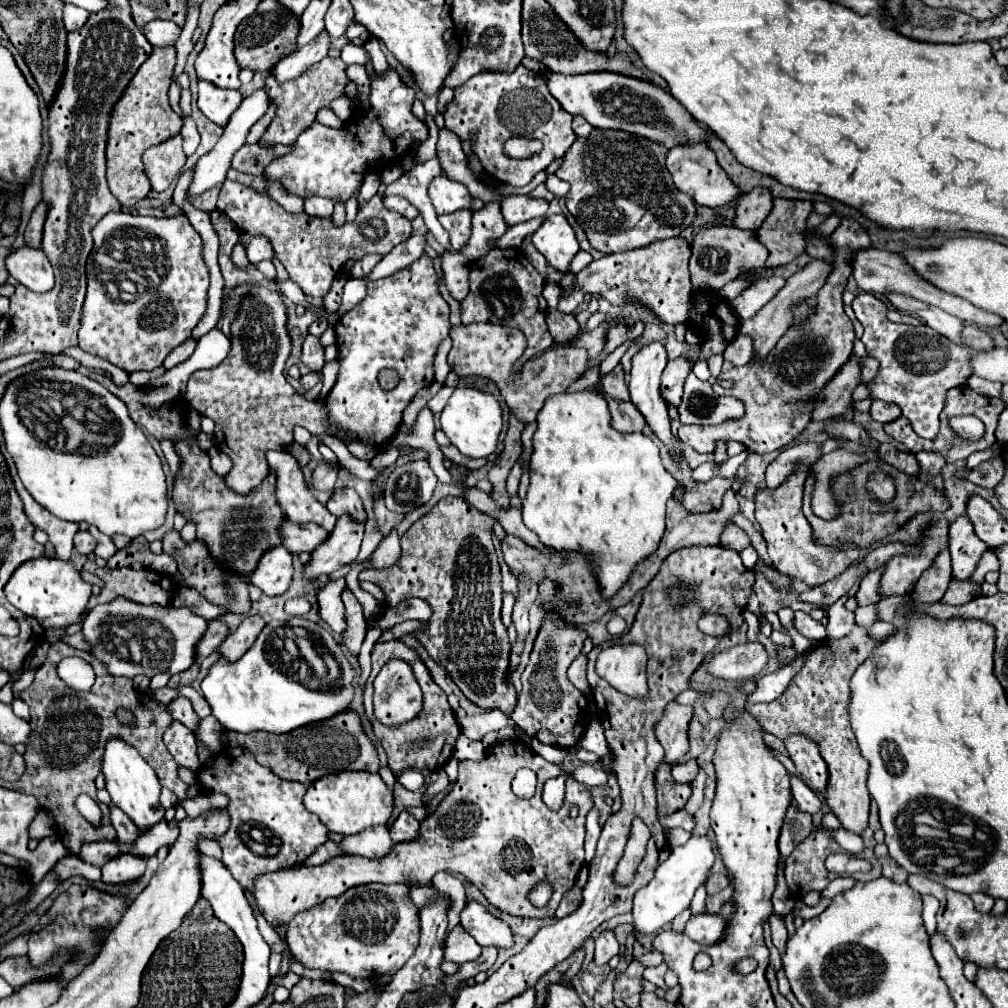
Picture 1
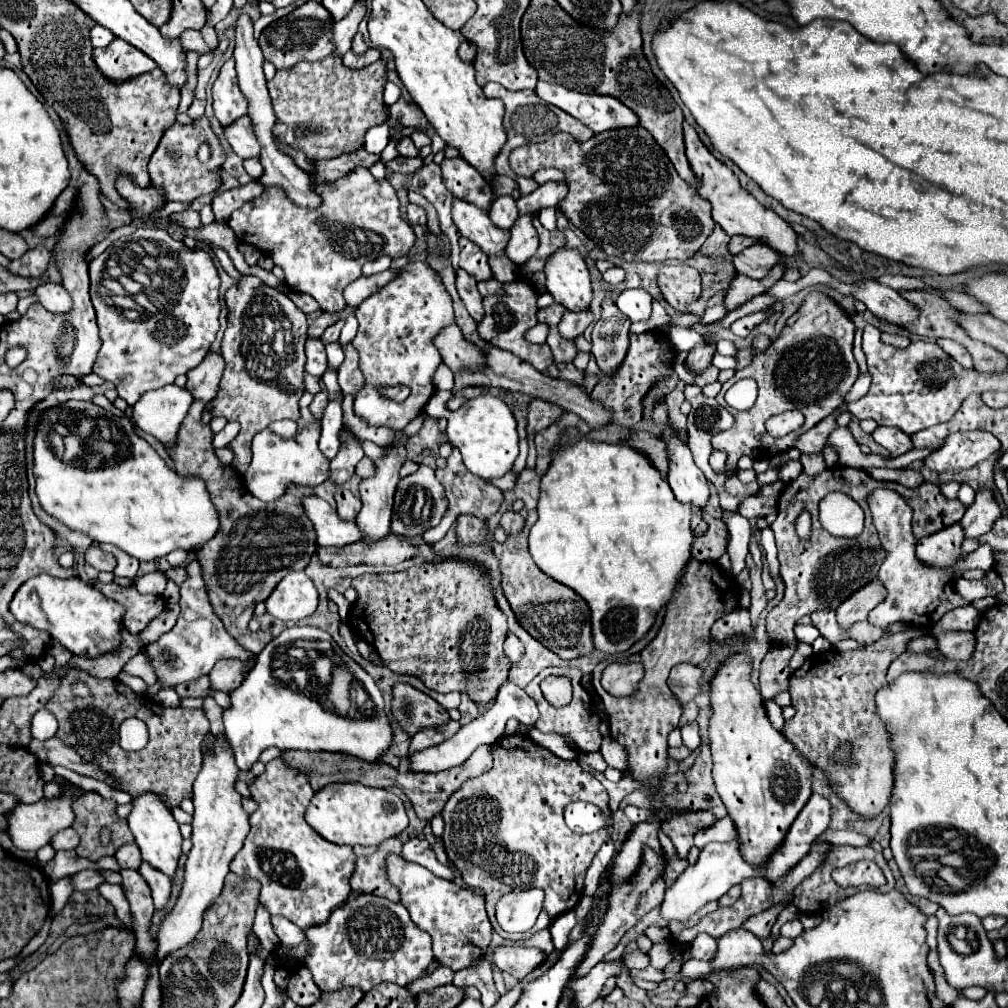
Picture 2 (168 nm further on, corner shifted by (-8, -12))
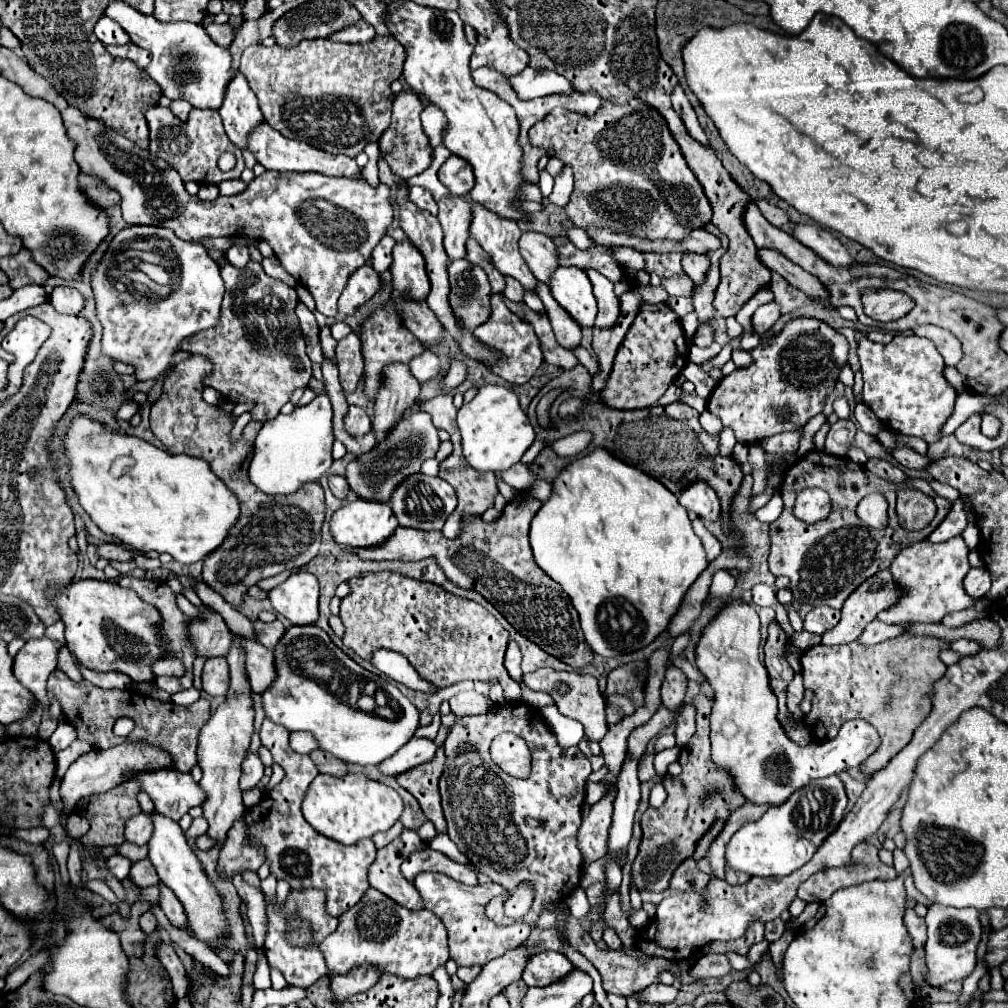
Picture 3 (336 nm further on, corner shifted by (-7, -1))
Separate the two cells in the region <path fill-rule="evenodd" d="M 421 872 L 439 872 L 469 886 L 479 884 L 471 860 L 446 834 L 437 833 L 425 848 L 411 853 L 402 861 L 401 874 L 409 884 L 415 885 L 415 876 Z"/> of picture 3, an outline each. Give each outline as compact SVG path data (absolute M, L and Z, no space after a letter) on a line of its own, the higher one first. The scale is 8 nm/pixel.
M437 833L436 836L430 840L430 843L426 845L432 848L432 850L437 850L437 852L448 856L448 858L451 858L451 860L454 860L454 862L458 864L471 867L471 860L458 850L454 841L450 840L446 834Z
M428 845L419 851L413 852L402 861L401 874L409 884L414 883L415 876L421 872L439 872L457 880L461 884L475 886L478 883L476 871L473 867L463 866L448 858L448 856L432 850Z

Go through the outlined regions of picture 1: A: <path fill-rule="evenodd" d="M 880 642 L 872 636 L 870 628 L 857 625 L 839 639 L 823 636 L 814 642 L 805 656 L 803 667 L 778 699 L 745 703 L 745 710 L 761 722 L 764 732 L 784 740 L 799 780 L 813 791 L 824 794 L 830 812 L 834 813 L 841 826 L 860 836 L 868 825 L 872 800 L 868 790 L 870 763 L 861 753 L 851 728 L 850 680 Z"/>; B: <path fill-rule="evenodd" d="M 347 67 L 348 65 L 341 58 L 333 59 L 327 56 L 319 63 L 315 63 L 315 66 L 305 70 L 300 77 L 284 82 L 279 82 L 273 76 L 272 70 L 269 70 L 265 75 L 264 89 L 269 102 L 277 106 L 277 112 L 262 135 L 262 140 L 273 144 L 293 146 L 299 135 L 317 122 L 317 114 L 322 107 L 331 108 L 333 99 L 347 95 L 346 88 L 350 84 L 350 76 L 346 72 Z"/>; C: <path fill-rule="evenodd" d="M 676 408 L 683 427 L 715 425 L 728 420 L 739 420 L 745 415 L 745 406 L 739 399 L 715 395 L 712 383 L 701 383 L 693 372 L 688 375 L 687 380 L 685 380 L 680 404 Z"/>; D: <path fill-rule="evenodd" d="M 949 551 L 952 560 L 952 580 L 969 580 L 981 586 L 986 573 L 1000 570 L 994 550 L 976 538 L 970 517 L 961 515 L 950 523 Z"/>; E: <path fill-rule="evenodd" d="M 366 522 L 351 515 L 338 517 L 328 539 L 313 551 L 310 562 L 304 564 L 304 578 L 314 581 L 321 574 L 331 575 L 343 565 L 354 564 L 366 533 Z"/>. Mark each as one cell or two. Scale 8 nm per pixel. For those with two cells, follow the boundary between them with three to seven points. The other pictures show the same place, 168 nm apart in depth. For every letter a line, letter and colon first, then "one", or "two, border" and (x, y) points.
A: two, border (784, 740), (791, 735), (802, 734), (818, 747), (827, 771), (824, 793)
B: one
C: one
D: two, border (987, 548), (976, 561), (968, 579)
E: one

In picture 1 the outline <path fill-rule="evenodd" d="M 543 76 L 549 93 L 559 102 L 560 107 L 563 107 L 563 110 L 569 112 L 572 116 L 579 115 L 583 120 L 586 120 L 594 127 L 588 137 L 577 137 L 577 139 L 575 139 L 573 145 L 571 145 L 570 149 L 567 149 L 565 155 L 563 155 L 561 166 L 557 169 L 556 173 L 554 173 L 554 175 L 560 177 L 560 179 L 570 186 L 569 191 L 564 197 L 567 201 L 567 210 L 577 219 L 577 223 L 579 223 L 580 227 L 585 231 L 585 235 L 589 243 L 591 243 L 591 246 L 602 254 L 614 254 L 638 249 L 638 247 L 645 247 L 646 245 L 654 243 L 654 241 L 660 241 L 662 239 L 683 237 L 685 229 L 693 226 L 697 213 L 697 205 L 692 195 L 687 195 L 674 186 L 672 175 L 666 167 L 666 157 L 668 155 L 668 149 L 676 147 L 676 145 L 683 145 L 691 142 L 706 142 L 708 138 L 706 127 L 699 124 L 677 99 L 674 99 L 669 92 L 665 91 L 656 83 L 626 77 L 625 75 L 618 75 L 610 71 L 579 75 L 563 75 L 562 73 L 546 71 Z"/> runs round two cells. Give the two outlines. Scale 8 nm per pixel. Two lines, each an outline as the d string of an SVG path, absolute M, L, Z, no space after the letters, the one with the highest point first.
M546 71L544 82L549 93L564 111L579 115L598 129L616 129L640 135L663 144L668 149L691 142L706 142L706 127L699 124L687 109L656 83L618 75L610 71L563 75Z
M593 128L593 131L591 131L588 137L577 137L570 149L567 149L565 155L562 157L563 162L554 175L560 177L560 179L570 186L569 191L564 197L567 201L567 210L577 219L577 223L579 223L580 227L585 231L589 243L591 243L591 246L597 249L597 251L600 251L602 254L614 254L638 249L638 247L645 247L646 245L654 243L654 241L670 239L672 237L683 237L685 229L693 226L697 213L697 205L692 195L687 195L674 186L672 175L666 167L667 155L668 150L665 145L656 143L656 141L651 141L651 139L644 138L640 135L633 135L630 132L616 129Z

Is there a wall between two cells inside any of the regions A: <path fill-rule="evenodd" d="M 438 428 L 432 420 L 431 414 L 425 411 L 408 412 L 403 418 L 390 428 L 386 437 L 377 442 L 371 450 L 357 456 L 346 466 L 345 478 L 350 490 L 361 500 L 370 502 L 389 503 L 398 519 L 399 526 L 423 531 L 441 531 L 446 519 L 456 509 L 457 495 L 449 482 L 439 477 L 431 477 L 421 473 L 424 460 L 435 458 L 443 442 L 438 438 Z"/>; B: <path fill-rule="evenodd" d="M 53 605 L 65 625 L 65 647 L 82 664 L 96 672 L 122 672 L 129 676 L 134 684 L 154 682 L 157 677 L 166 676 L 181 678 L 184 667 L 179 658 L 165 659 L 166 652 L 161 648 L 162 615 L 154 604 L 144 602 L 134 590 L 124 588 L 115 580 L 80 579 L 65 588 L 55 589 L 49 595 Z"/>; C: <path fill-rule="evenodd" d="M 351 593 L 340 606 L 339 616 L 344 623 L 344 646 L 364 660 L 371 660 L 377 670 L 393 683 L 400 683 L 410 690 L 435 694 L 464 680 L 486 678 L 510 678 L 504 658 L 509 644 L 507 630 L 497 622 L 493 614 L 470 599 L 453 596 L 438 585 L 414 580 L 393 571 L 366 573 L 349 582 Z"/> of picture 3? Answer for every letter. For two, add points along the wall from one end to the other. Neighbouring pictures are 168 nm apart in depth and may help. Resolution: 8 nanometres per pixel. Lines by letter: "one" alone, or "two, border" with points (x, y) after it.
A: two, border (420, 473), (409, 475), (391, 493), (389, 502)
B: two, border (164, 659), (156, 659), (152, 663), (152, 671), (156, 677)
C: two, border (371, 659), (378, 649), (395, 651), (423, 678), (439, 688)

